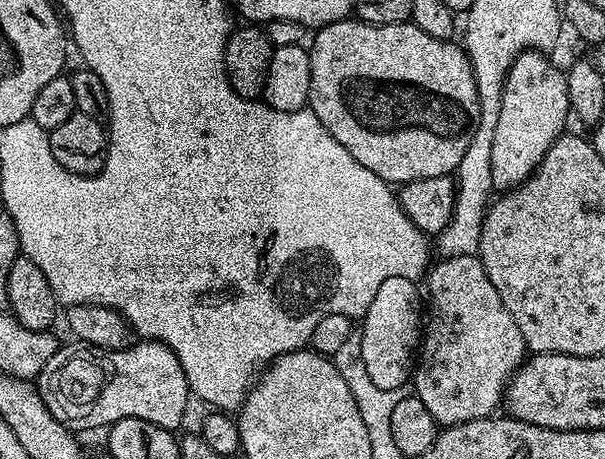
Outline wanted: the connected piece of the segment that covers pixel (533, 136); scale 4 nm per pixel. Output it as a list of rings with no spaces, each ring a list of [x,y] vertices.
[[[520,51],[505,74],[503,105],[491,149],[491,181],[498,192],[518,187],[529,178],[554,141],[566,134],[565,122],[571,119],[566,72],[562,68],[560,71],[549,58],[539,51]]]

